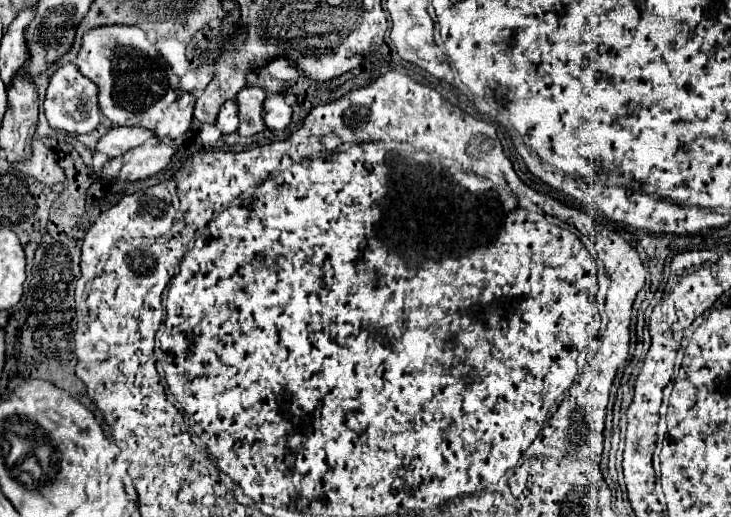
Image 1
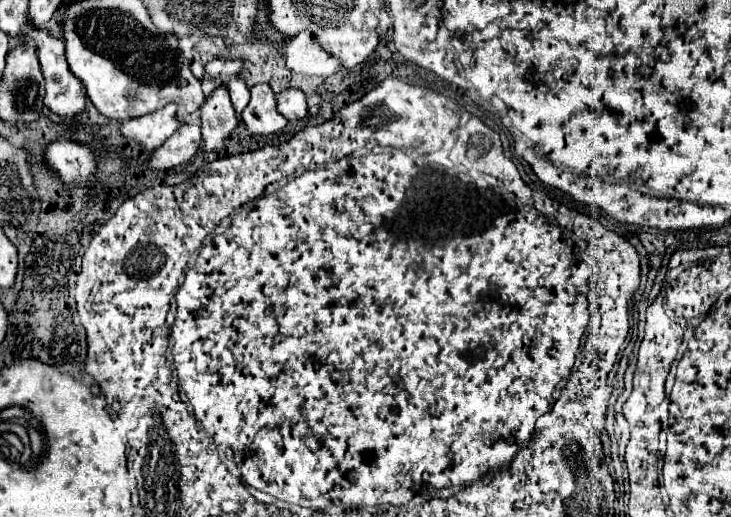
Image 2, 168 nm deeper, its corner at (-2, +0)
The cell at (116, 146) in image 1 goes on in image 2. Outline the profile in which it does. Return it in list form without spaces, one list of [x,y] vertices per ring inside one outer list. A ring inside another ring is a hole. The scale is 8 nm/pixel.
[[[167,104],[157,112],[125,120],[121,132],[125,138],[143,144],[147,150],[159,148],[177,128],[181,126],[177,118],[177,106]]]

